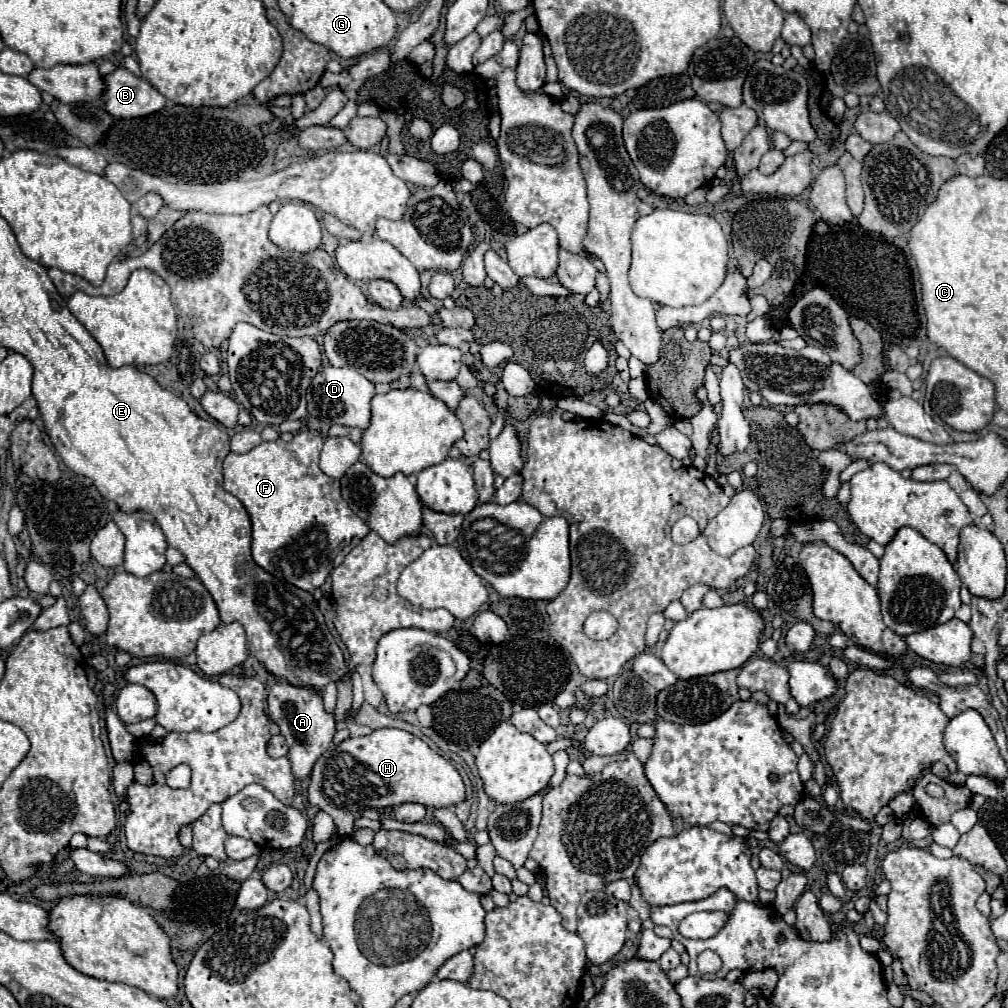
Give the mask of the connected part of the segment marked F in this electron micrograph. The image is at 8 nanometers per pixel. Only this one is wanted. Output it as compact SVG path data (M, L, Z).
M299 431L289 443L263 441L249 453L229 453L223 461L223 487L243 503L251 517L253 561L303 591L325 583L339 545L369 533L367 523L341 497L339 481L321 473L317 465L321 447L323 439L317 431Z

